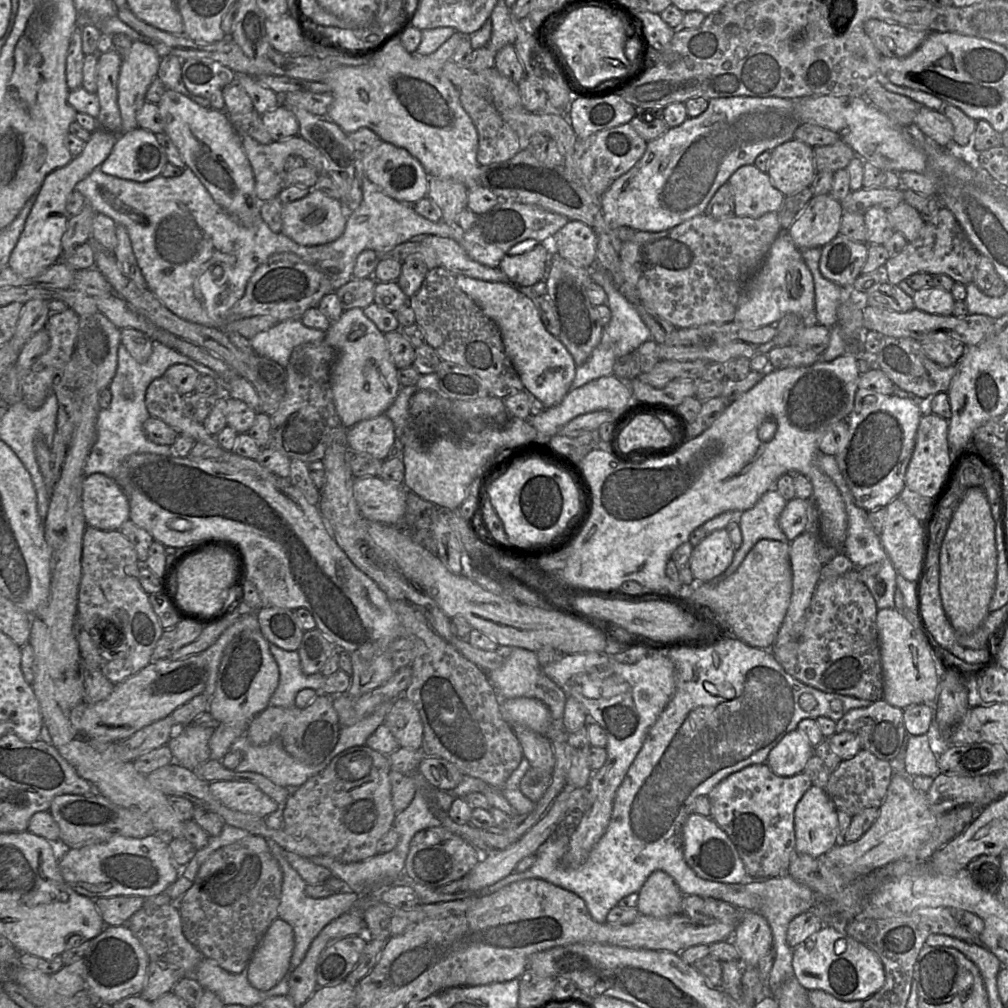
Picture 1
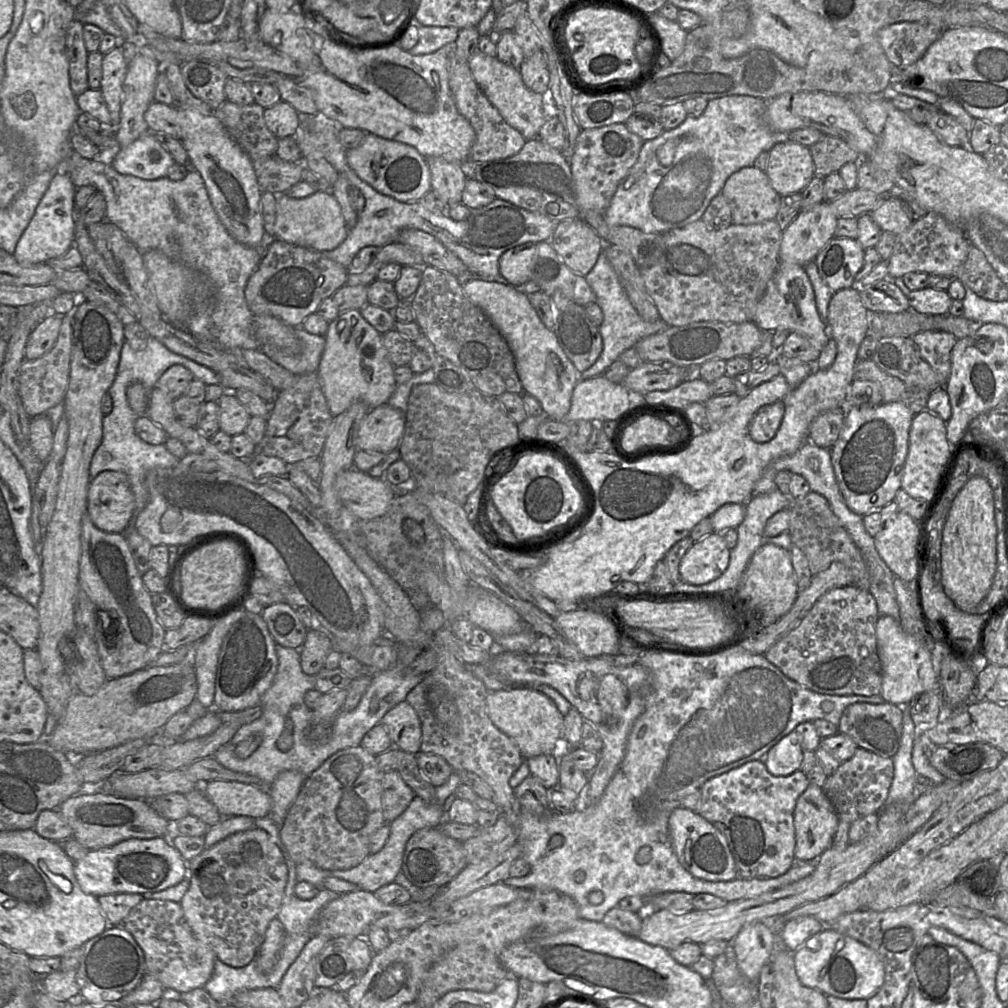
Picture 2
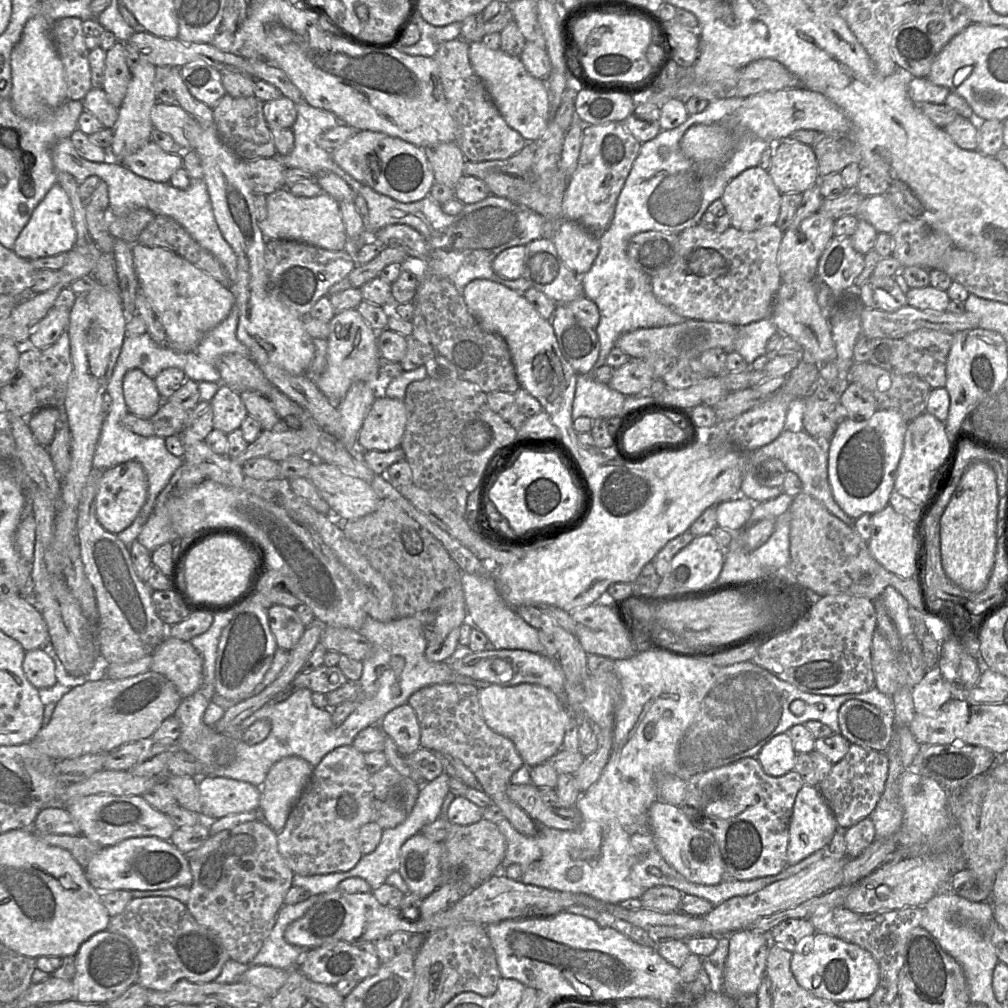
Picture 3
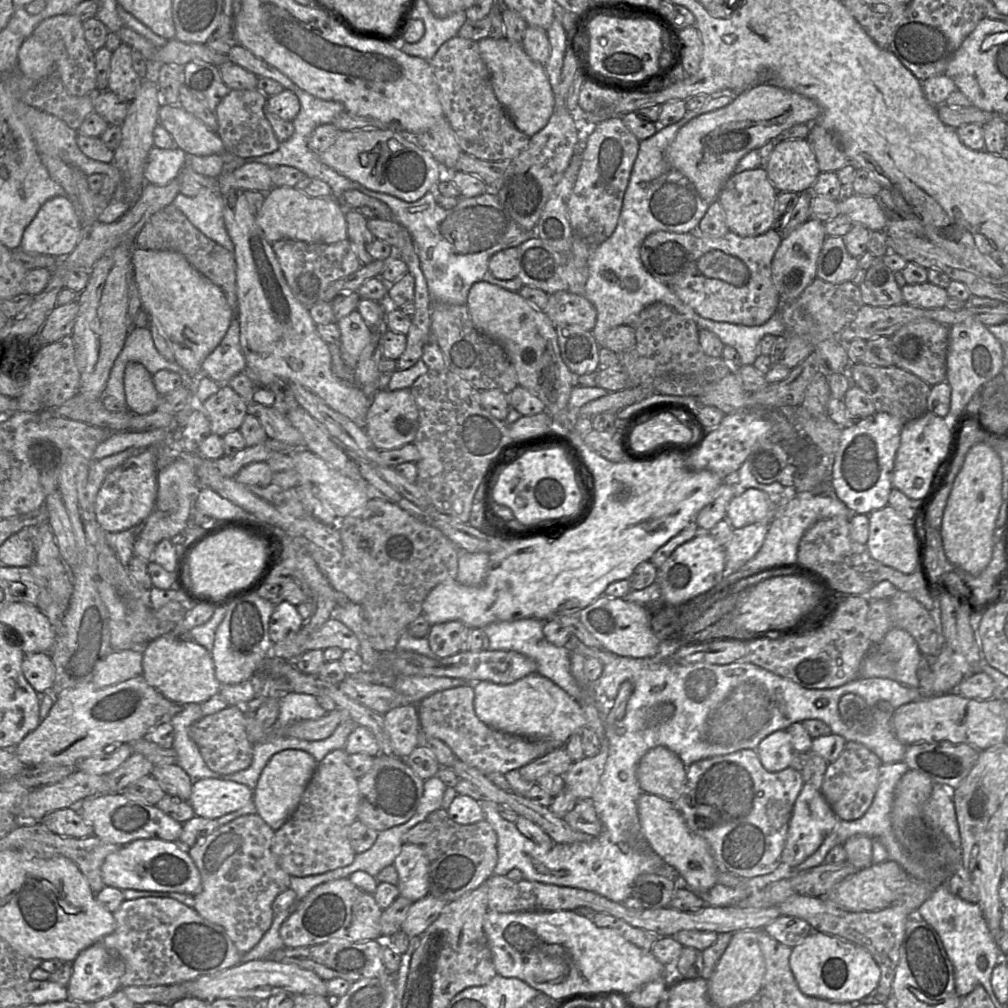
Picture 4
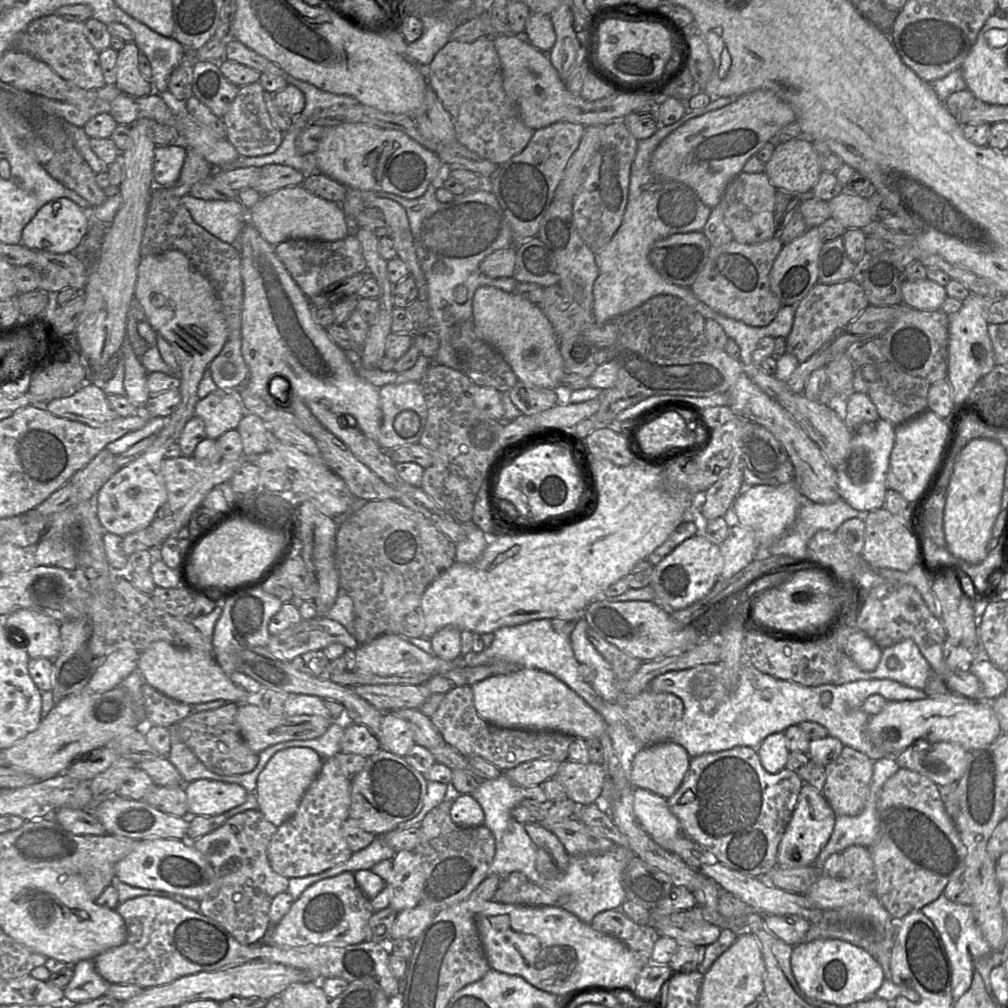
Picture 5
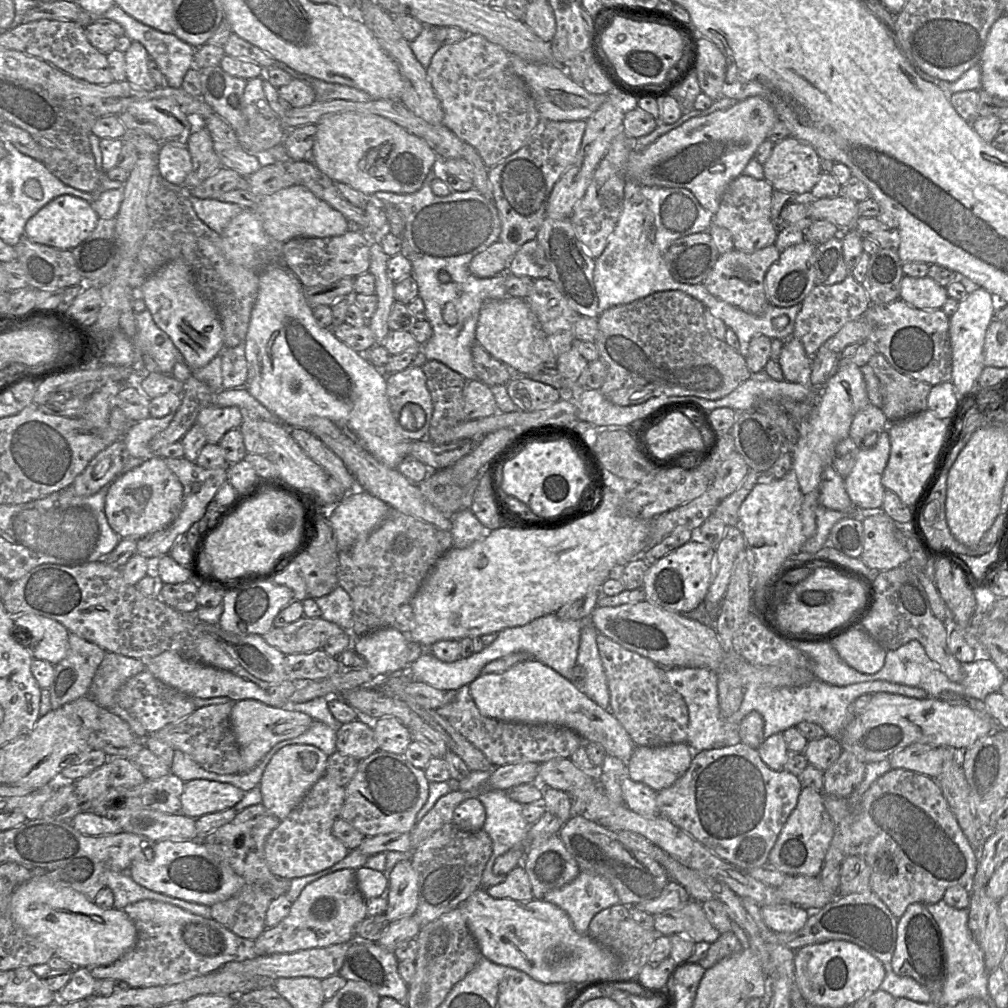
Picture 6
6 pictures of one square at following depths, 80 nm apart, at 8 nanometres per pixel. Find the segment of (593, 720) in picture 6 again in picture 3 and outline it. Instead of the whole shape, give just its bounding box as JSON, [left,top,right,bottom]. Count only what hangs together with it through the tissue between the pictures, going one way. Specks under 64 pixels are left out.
[479,684,575,767]

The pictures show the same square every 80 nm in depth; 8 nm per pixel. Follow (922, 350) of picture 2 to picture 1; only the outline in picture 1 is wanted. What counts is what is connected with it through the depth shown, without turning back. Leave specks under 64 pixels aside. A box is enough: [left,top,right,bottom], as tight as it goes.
[920,333,967,367]

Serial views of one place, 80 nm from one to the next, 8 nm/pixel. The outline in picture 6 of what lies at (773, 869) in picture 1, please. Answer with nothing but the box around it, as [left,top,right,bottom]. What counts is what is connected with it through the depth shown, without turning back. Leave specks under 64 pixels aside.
[657,743,803,871]

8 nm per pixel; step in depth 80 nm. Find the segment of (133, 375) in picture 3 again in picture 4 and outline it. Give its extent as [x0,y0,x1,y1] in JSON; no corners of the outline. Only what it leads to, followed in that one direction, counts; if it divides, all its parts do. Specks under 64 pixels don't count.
[124,362,160,415]

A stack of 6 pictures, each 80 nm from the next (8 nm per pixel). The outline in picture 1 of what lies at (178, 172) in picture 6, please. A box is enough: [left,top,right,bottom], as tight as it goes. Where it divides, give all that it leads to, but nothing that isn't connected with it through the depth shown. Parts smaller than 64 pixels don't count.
[99,127,167,182]

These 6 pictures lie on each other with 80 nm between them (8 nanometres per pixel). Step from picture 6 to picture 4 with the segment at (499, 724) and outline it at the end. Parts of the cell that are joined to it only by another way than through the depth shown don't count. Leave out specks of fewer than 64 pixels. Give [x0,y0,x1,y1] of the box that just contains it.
[417,686,560,775]

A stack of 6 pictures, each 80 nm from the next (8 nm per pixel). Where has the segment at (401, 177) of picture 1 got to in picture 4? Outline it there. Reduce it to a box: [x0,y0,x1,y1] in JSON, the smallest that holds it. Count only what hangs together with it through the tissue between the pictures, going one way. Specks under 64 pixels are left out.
[318,129,445,202]

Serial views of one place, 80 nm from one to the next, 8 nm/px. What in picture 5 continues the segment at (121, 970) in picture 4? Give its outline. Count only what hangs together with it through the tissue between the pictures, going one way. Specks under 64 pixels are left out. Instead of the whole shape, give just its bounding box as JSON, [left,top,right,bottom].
[63,959,110,1005]

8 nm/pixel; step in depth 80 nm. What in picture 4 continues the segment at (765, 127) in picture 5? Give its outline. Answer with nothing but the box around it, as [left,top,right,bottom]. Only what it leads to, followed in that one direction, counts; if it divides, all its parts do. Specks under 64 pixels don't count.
[666,85,820,201]

